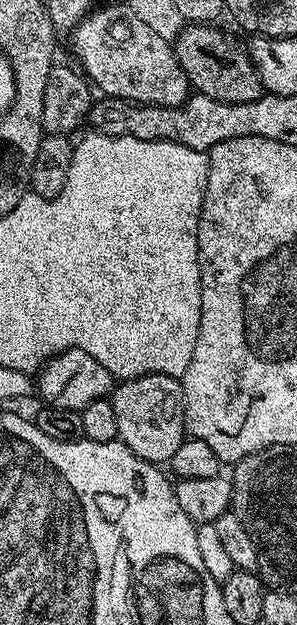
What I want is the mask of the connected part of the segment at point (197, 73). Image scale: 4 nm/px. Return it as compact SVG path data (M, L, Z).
M188 24L174 38L178 64L182 64L182 70L186 72L189 87L195 93L230 104L246 104L264 97L266 91L248 54L247 45L218 27L216 24Z

